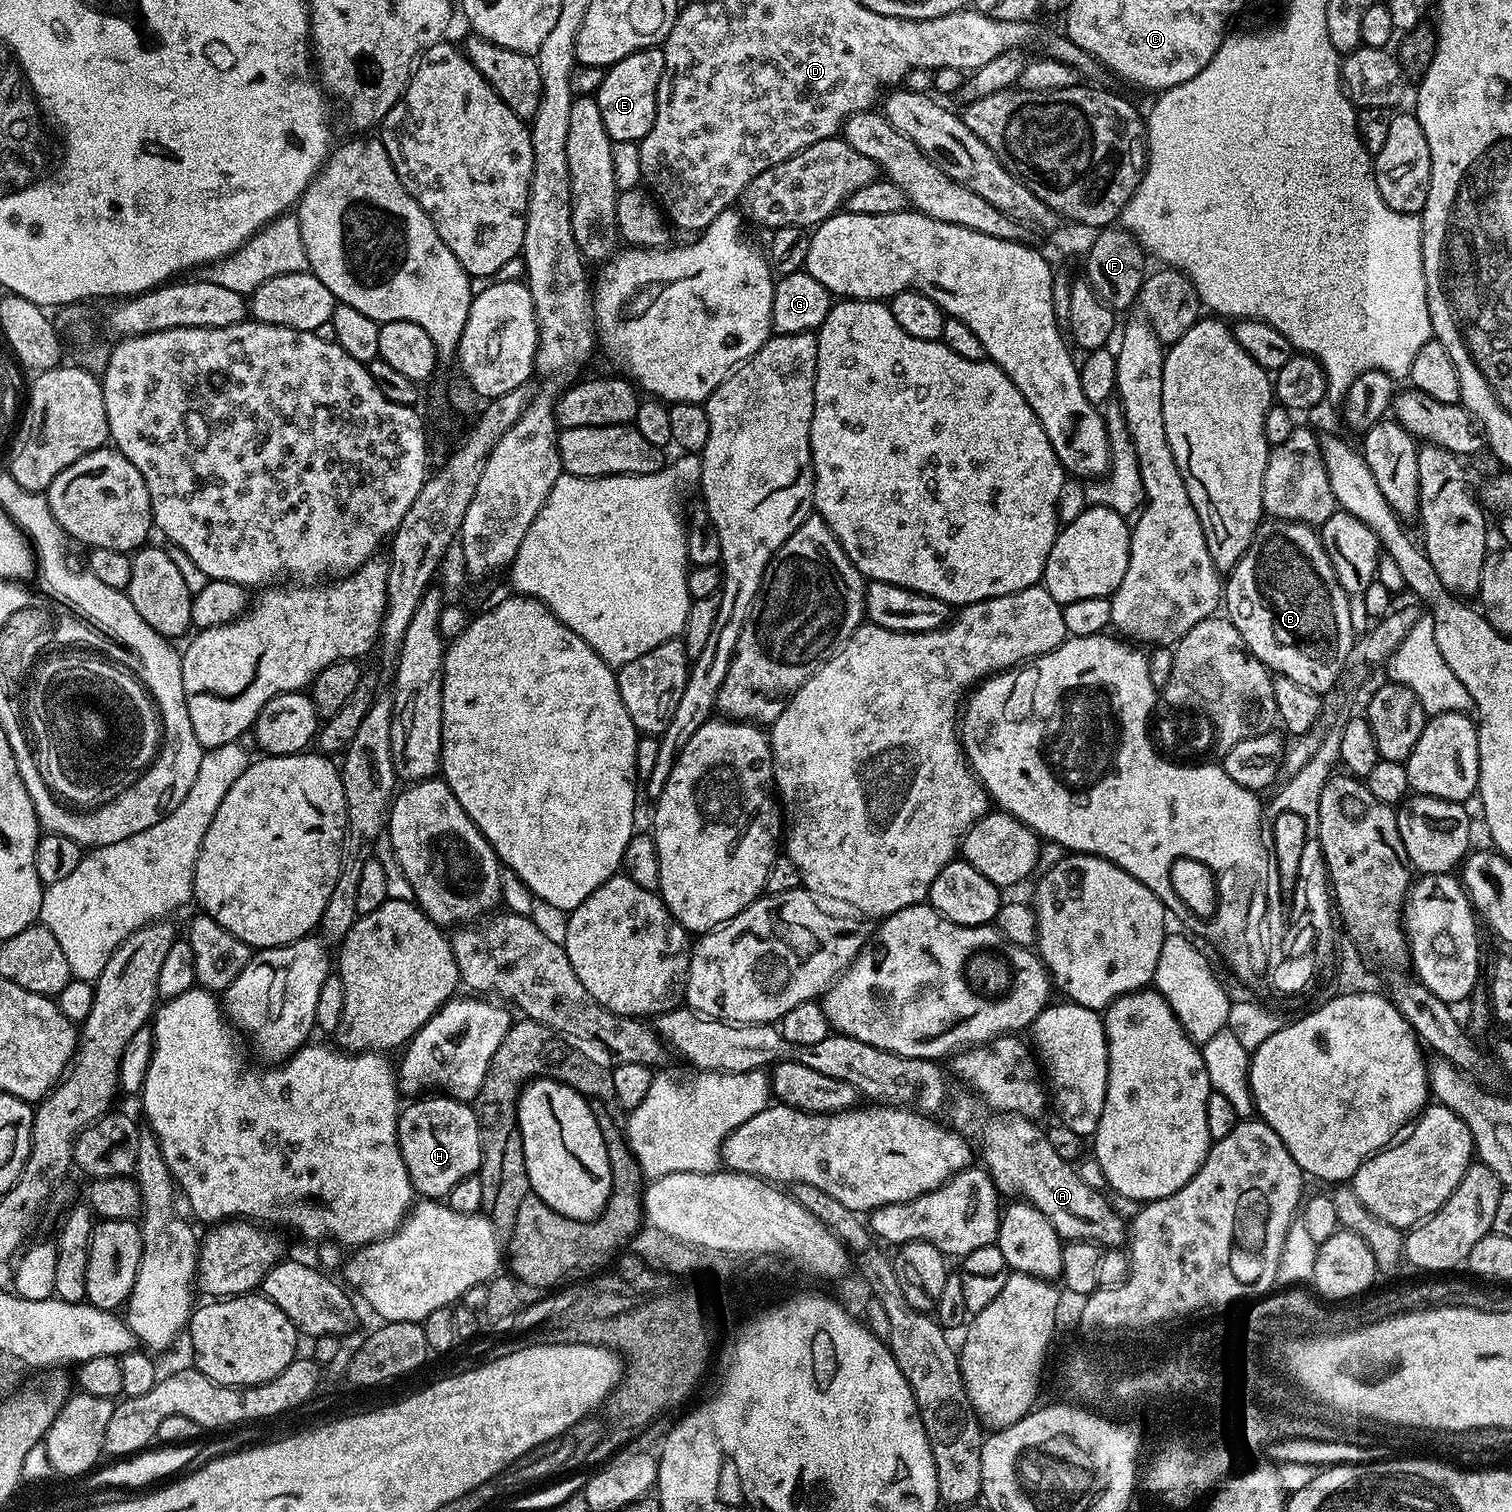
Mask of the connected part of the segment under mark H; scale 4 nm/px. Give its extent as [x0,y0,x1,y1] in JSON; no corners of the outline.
[395,1094,482,1198]

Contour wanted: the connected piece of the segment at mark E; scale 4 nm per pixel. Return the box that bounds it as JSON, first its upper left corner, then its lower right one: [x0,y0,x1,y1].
[594,46,664,142]

